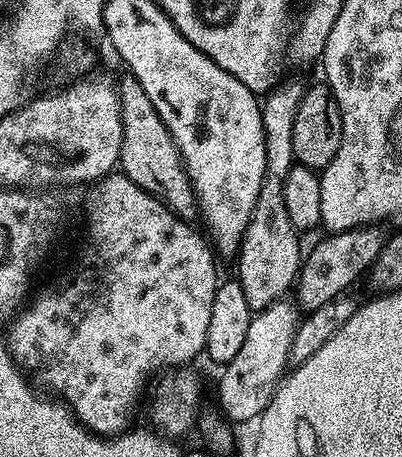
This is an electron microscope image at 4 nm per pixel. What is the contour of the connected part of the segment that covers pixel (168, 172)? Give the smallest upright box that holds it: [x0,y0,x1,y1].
[118,72,197,219]

